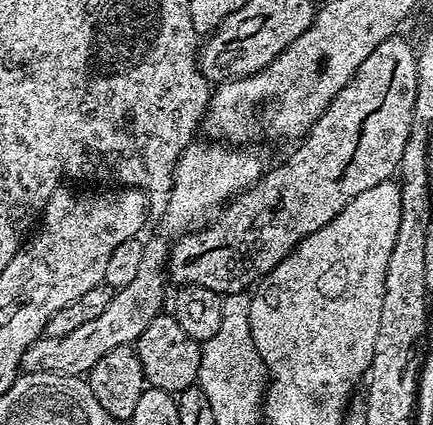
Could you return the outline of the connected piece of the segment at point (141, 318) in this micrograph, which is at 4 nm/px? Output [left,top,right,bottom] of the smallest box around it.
[23,236,170,377]

